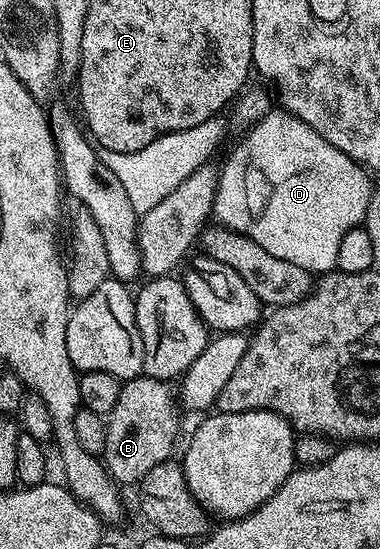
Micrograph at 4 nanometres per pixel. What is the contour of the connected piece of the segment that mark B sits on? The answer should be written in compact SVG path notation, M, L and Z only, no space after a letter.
M140 376L123 382L117 404L105 415L107 431L101 461L116 483L137 484L157 464L168 461L179 438L181 406L170 381Z

